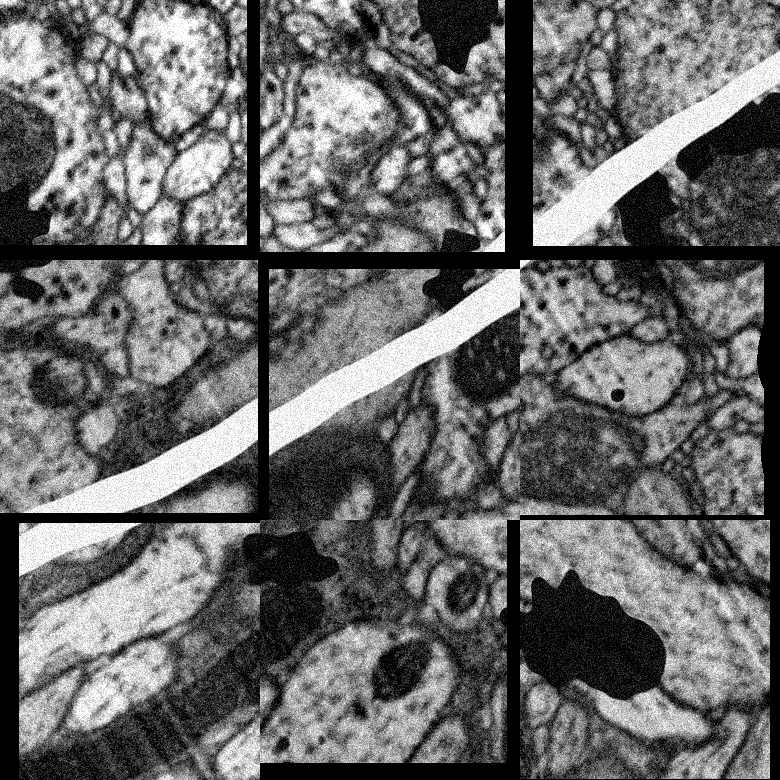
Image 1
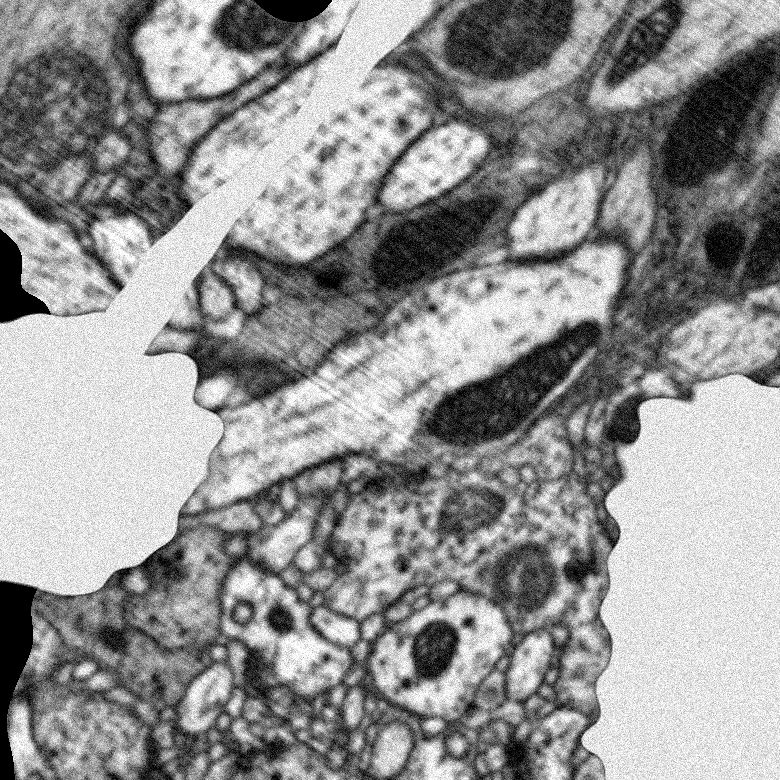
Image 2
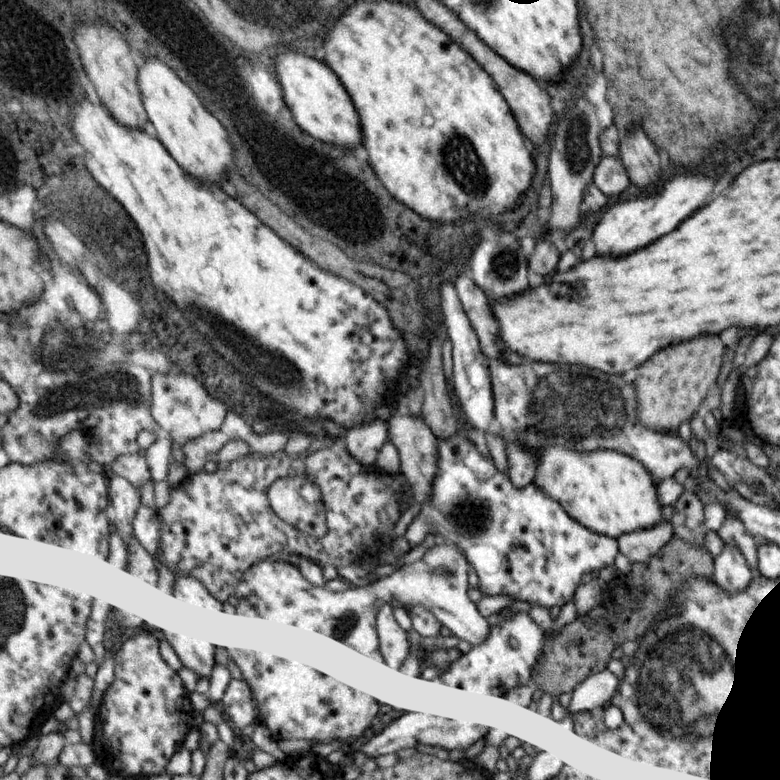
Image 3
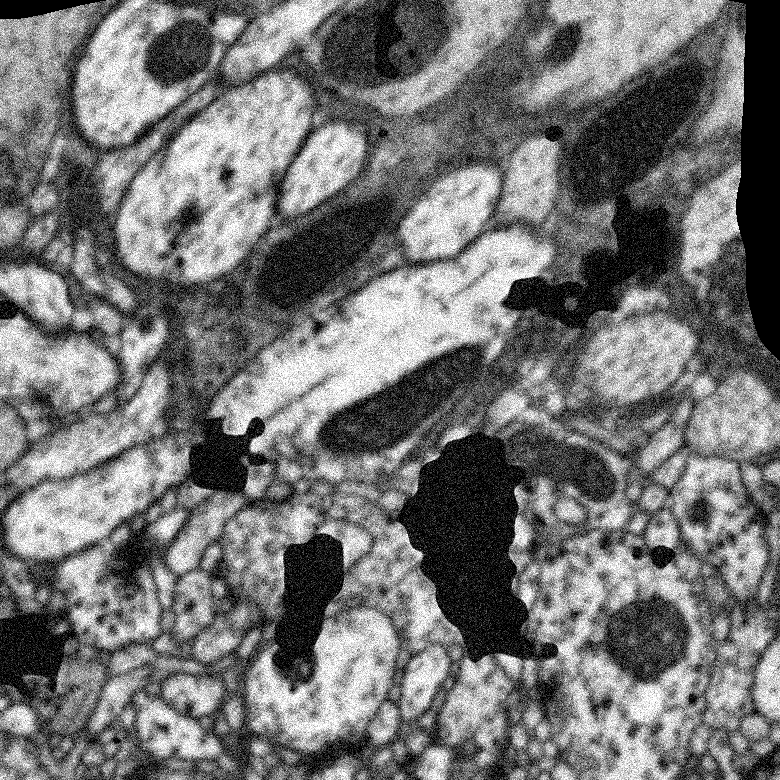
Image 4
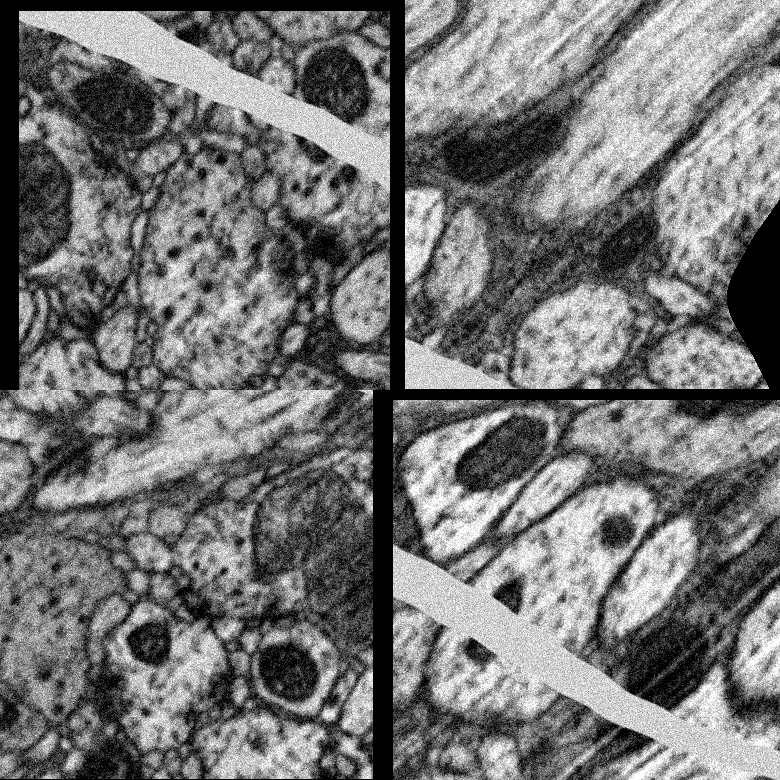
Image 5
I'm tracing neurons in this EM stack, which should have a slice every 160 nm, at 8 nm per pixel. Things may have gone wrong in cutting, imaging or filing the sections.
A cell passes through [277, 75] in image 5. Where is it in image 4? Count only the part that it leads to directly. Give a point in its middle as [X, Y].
[661, 535]

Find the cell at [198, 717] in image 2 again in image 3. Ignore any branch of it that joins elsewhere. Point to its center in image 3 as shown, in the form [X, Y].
[307, 675]

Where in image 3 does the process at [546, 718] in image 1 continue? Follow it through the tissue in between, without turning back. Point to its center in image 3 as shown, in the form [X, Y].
[610, 177]

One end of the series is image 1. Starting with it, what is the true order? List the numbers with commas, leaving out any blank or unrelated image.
1, 3, 4, 2, 5

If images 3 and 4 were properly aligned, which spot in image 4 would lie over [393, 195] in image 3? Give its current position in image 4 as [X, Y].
[267, 239]

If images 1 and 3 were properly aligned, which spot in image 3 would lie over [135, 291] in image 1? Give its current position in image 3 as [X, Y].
[128, 462]

